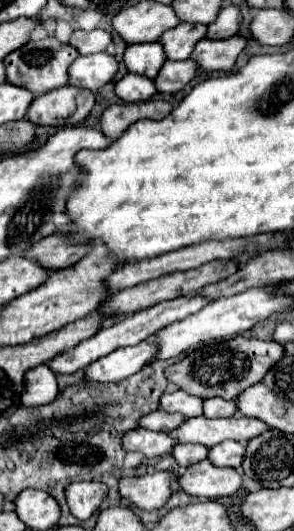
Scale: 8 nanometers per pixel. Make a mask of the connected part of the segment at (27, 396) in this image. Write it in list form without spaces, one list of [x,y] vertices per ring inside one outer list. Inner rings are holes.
[[[37,365],[25,373],[25,387],[21,395],[21,405],[39,407],[55,401],[59,389],[55,373],[47,365]]]

